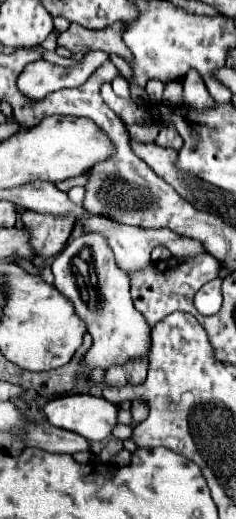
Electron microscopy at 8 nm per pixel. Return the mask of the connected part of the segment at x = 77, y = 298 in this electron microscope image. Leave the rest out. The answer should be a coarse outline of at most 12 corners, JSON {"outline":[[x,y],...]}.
{"outline":[[101,235],[53,259],[55,287],[93,337],[75,381],[147,357],[151,327]]}

